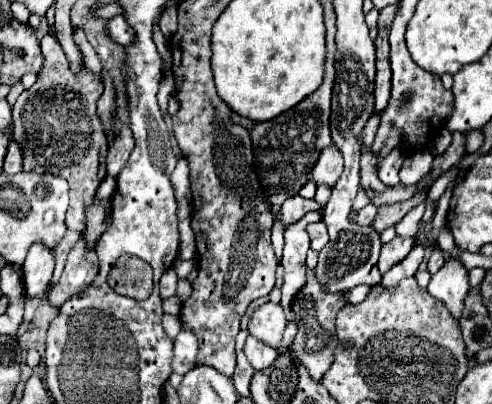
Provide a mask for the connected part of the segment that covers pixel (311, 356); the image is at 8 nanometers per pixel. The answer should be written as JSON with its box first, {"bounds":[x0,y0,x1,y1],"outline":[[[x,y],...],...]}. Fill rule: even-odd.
{"bounds":[291,272,345,382],"outline":[[[309,272],[307,286],[299,292],[299,298],[295,298],[295,322],[299,324],[299,332],[291,344],[291,352],[295,352],[299,356],[299,362],[303,362],[303,366],[307,366],[311,378],[315,378],[317,382],[323,378],[323,374],[333,364],[333,350],[337,346],[335,314],[339,312],[339,308],[345,306],[341,296],[343,294],[327,294],[319,286],[315,274]]]}

